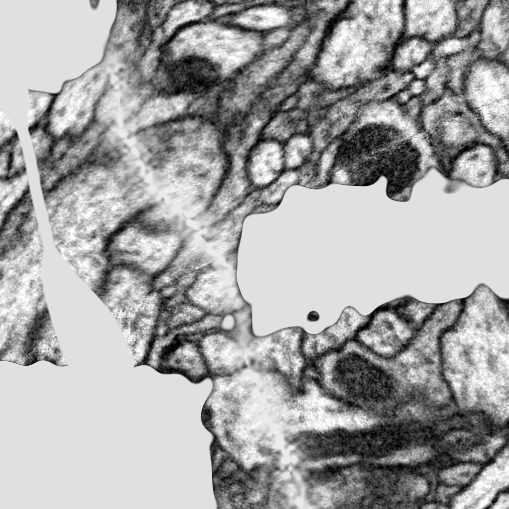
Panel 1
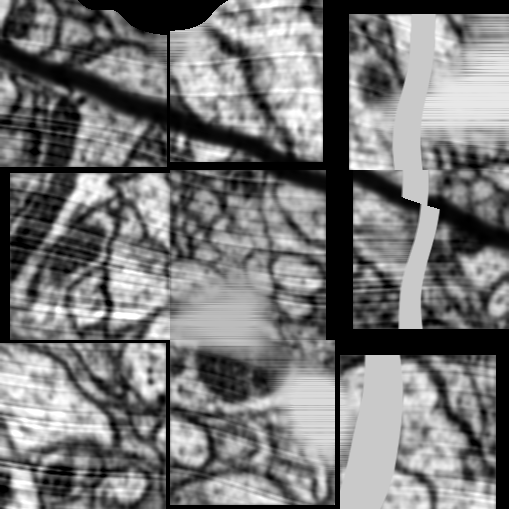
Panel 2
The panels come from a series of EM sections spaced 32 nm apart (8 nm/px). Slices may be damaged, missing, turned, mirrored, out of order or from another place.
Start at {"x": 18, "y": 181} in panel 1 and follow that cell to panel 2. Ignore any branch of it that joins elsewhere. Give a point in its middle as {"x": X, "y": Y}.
{"x": 443, "y": 64}

